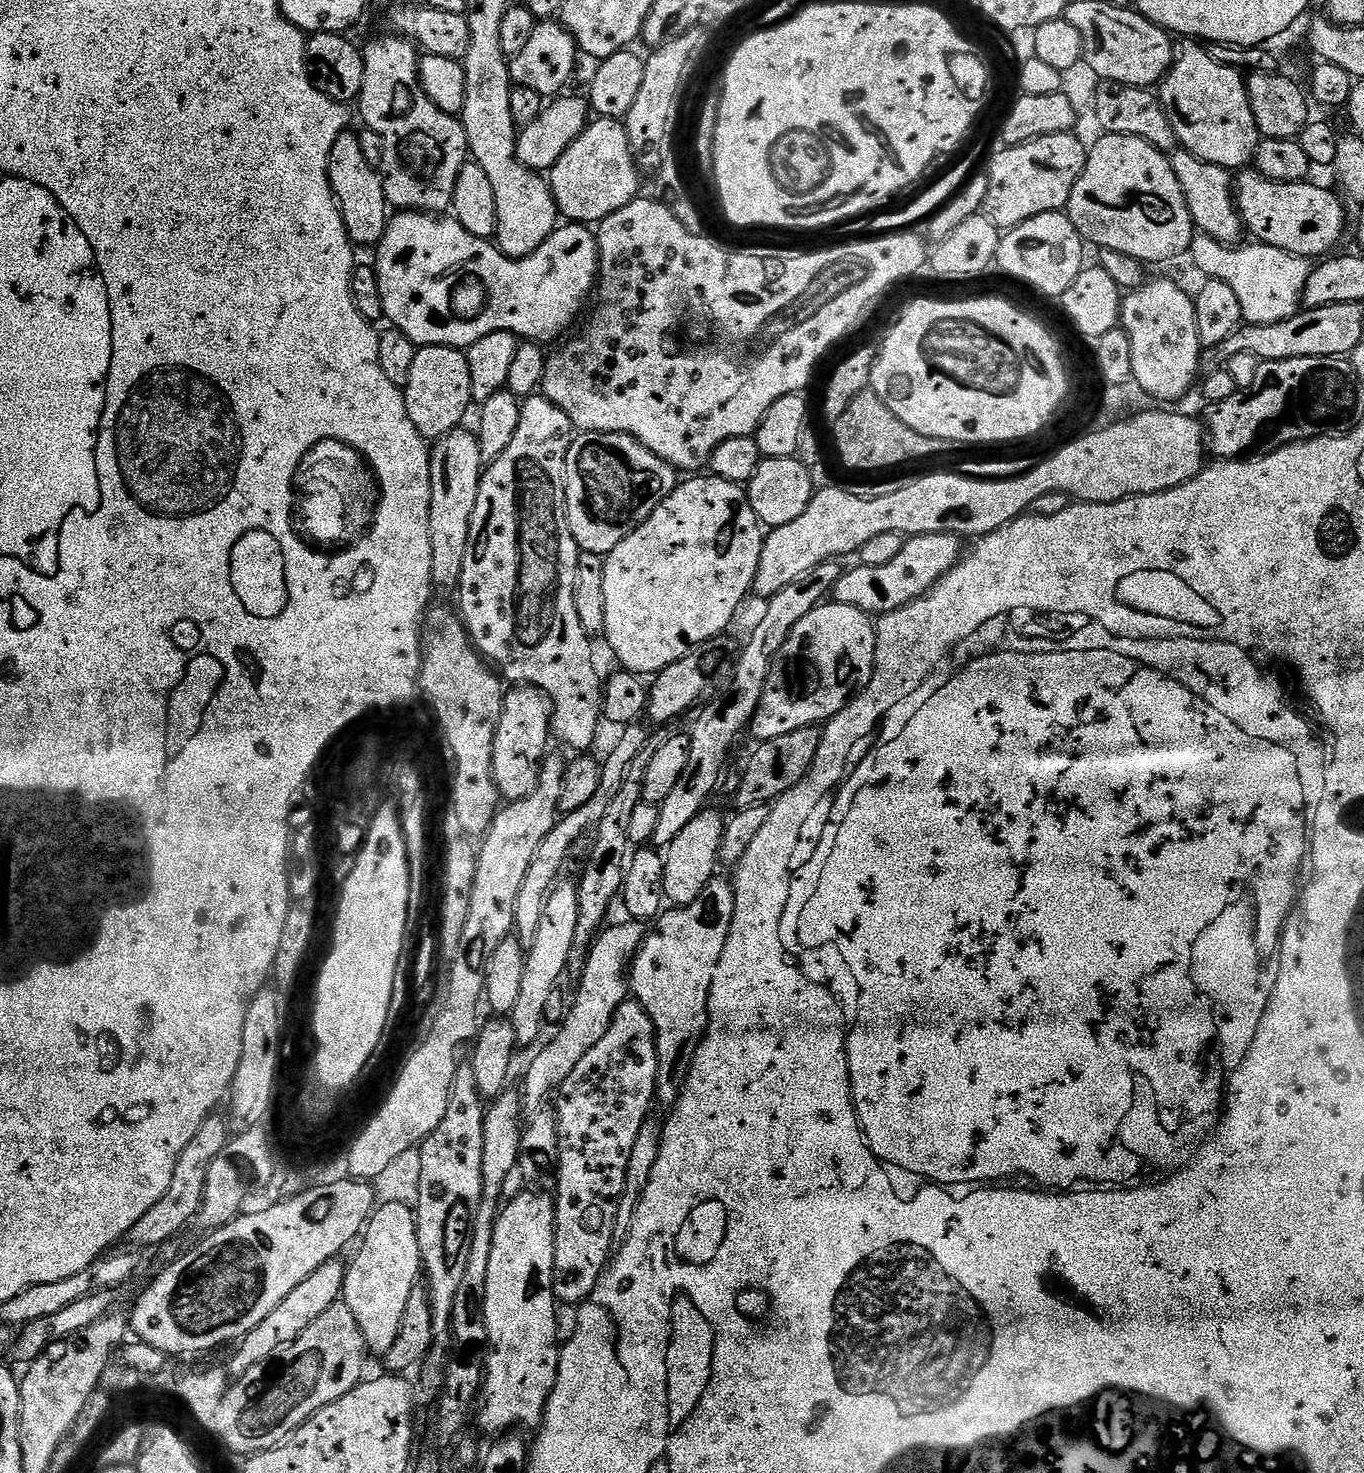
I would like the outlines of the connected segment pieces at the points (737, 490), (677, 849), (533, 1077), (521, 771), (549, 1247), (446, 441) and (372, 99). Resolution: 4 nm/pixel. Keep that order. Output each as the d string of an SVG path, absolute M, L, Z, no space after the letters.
M696 474L691 478L684 478L676 485L676 489L662 501L650 514L648 520L635 528L614 550L609 552L604 565L606 566L606 626L602 633L603 639L608 639L614 655L620 659L619 667L626 672L634 672L641 677L648 678L653 674L659 674L664 668L668 668L674 662L678 662L687 652L699 648L708 640L714 640L725 635L724 631L732 624L744 595L752 592L752 583L758 574L758 558L762 558L762 546L764 545L765 529L760 519L754 514L754 510L748 501L747 491L741 485L734 482L726 482L722 478L711 474Z
M705 810L682 829L682 834L674 838L672 844L667 845L664 856L664 899L669 905L683 906L694 902L698 894L717 875L720 843L723 842L725 817L718 813Z
M640 922L616 924L613 928L605 927L593 940L587 951L584 969L578 975L580 985L576 988L576 1005L564 1013L564 1022L559 1025L556 1037L537 1054L532 1065L524 1072L524 1092L522 1091L522 1108L525 1113L533 1114L545 1107L559 1092L562 1082L570 1078L574 1066L602 1042L618 1006L629 995L626 973L641 944L644 943L646 928Z
M529 684L512 686L504 693L502 718L498 718L498 730L494 734L492 773L501 797L511 802L526 798L536 789L540 777L540 765L549 751L552 727L552 702L542 690Z
M520 1192L512 1201L509 1199L507 1203L501 1207L499 1216L496 1217L496 1225L492 1233L494 1234L494 1242L490 1246L490 1266L486 1270L486 1298L484 1299L484 1317L486 1318L486 1334L488 1335L488 1347L490 1349L484 1361L484 1382L482 1385L482 1399L478 1404L478 1414L480 1410L480 1428L484 1432L494 1432L493 1434L507 1433L509 1429L516 1430L521 1424L524 1428L535 1429L540 1421L544 1419L544 1411L546 1410L546 1402L550 1398L550 1394L554 1390L554 1382L558 1378L558 1366L560 1365L560 1349L562 1347L561 1341L556 1341L556 1308L558 1309L558 1301L556 1296L552 1293L552 1275L556 1269L556 1259L554 1258L554 1242L556 1241L556 1201L551 1195L548 1196L544 1192Z
M457 430L431 445L430 466L430 570L437 589L459 585L466 562L466 546L470 542L470 518L474 502L478 502L478 486L486 462L480 453L475 431Z
M391 35L376 36L368 45L363 45L364 81L358 107L364 115L363 123L382 138L384 153L378 171L389 205L396 210L444 214L451 209L454 186L458 186L458 174L470 160L466 130L457 117L438 110L438 106L430 102L420 81L421 53L417 45L407 36Z

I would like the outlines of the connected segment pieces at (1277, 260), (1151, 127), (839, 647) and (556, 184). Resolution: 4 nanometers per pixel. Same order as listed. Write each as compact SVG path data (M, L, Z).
M1203 234L1193 235L1192 264L1198 271L1205 272L1205 277L1226 282L1226 286L1234 290L1247 323L1272 324L1290 319L1301 307L1304 287L1313 265L1303 256L1295 256L1269 244L1251 243L1233 246Z
M1113 80L1097 83L1096 93L1092 96L1092 112L1101 133L1110 136L1133 136L1150 142L1160 152L1171 154L1177 151L1178 141L1174 126L1160 104L1160 97L1152 88L1126 86Z
M819 604L810 610L810 614L806 614L806 618L802 618L802 622L798 622L798 626L794 626L794 630L790 630L790 638L786 638L782 650L778 650L768 675L766 690L762 694L762 702L750 725L751 735L756 735L755 739L763 742L778 738L781 734L790 734L790 730L811 728L831 720L870 682L875 661L876 626L873 617L849 604Z
M593 119L581 135L570 142L565 153L550 169L550 183L556 199L556 211L568 222L587 226L599 225L601 220L614 214L614 210L622 210L622 206L626 206L641 195L640 176L642 177L642 172L632 154L627 127L620 120Z

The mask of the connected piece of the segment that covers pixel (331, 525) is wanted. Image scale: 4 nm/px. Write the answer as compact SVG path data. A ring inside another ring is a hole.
M337 440L318 442L302 458L294 488L298 493L298 520L304 523L309 541L348 546L371 528L378 503L376 477L367 460L350 445Z

